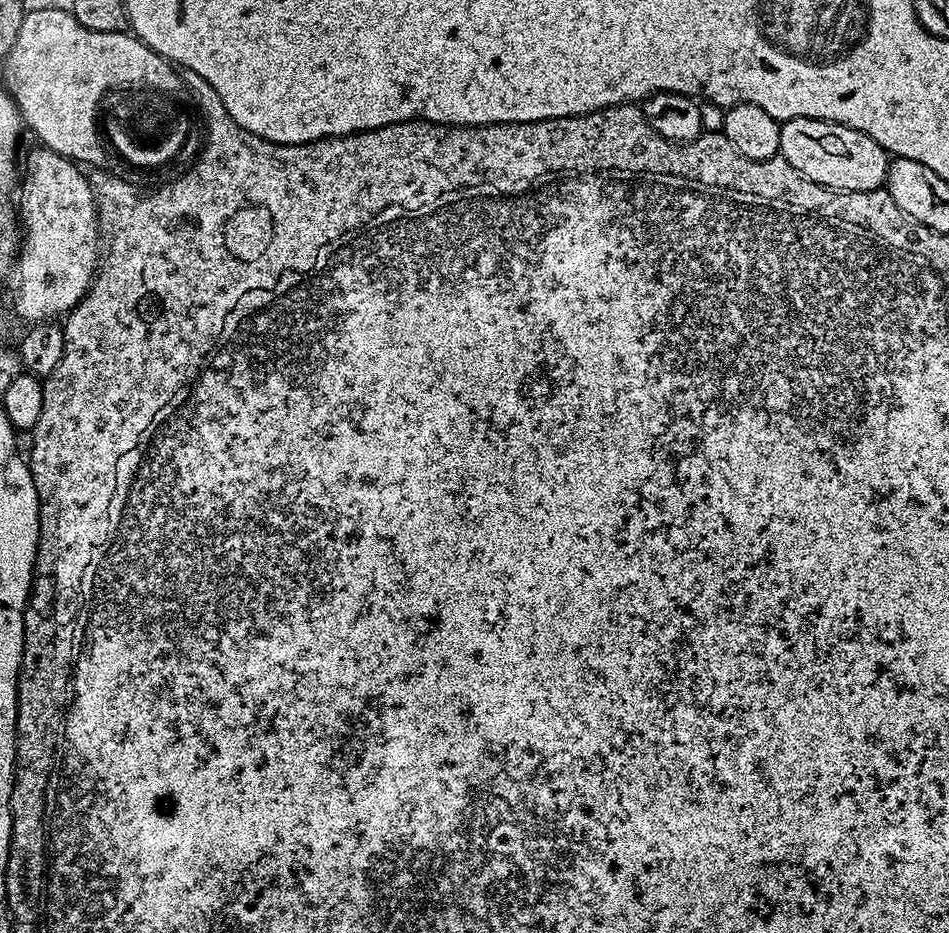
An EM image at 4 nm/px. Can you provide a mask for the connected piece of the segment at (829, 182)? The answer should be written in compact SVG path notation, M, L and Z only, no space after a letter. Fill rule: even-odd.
M794 118L783 121L780 126L779 155L788 160L790 166L794 166L794 170L798 170L806 179L837 192L875 192L885 187L888 178L890 153L885 148L878 146L878 142L874 142L874 138L870 138L865 132L832 124L828 120Z

